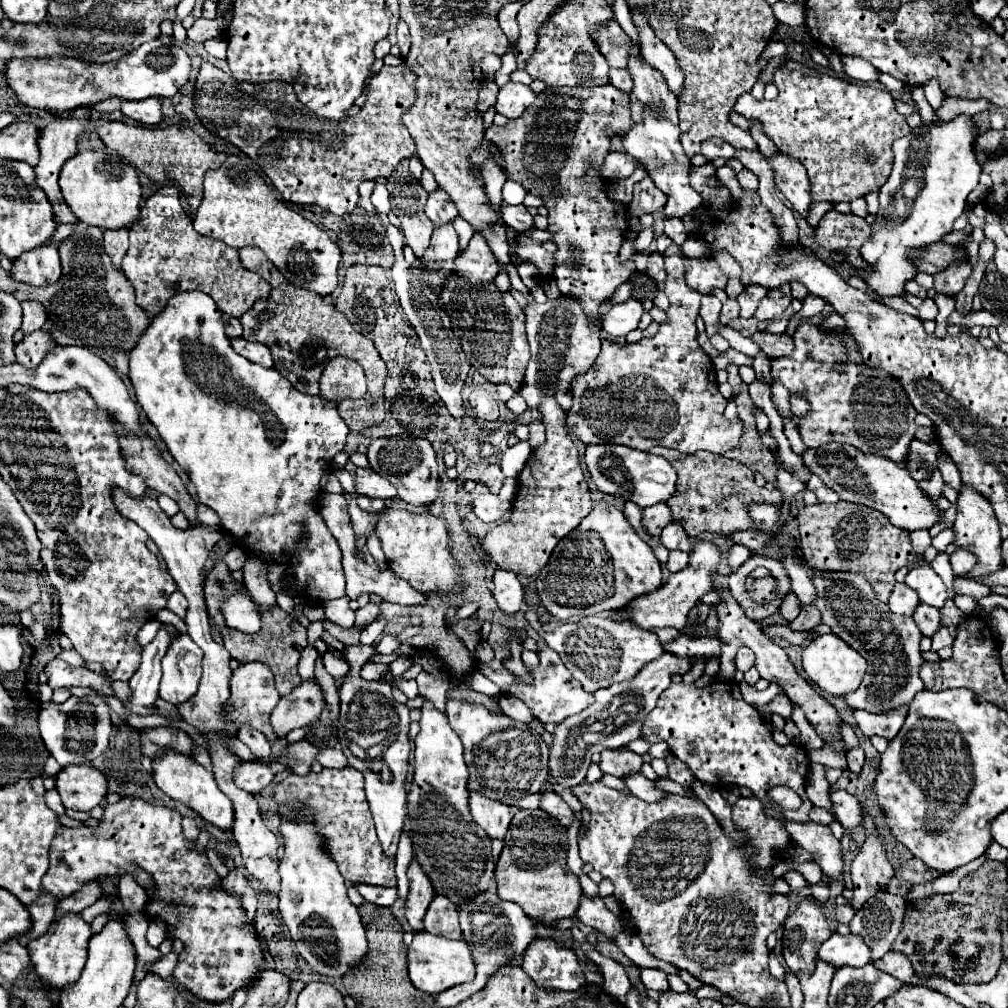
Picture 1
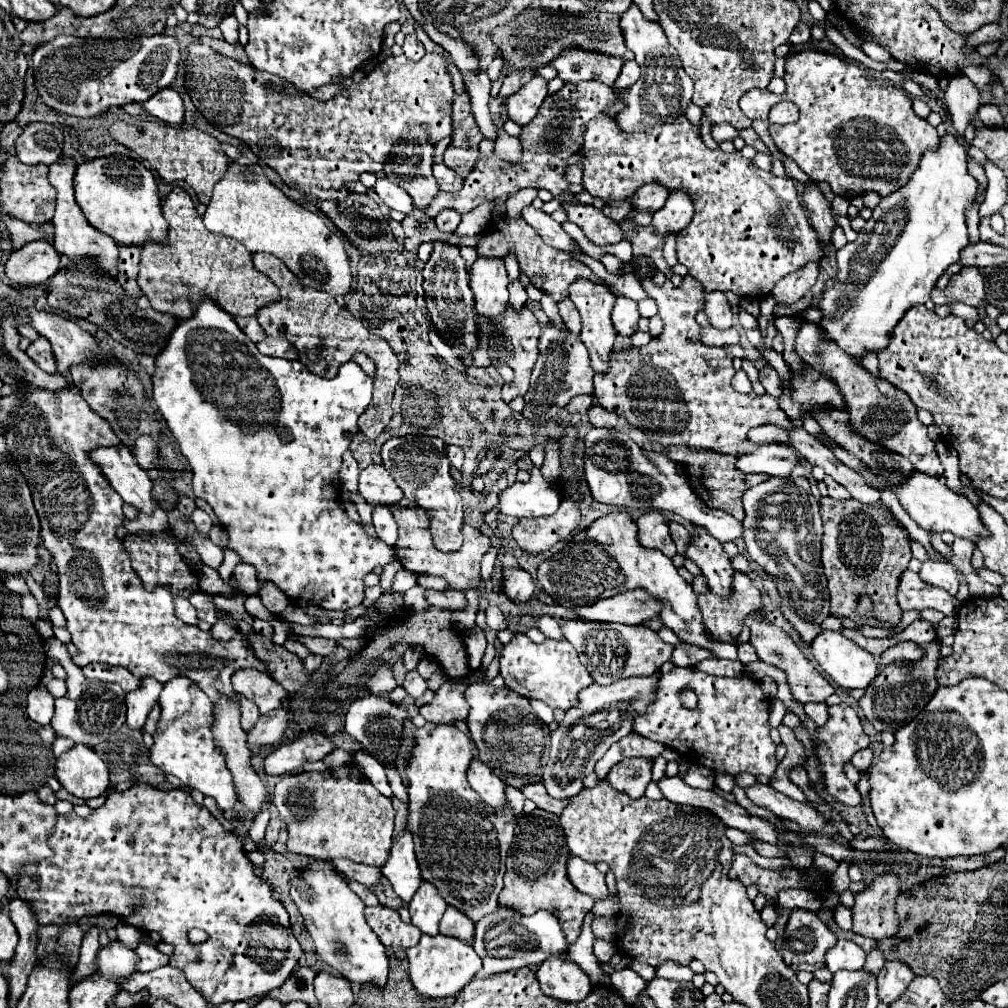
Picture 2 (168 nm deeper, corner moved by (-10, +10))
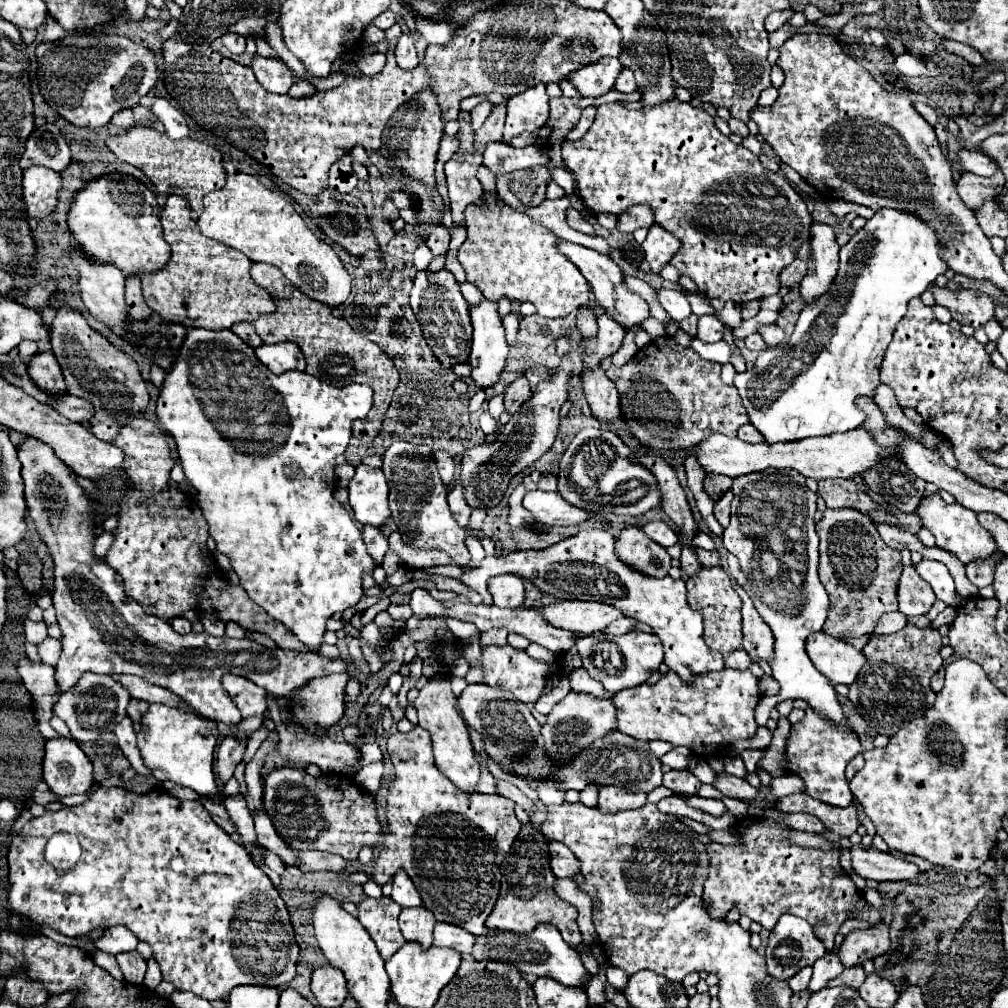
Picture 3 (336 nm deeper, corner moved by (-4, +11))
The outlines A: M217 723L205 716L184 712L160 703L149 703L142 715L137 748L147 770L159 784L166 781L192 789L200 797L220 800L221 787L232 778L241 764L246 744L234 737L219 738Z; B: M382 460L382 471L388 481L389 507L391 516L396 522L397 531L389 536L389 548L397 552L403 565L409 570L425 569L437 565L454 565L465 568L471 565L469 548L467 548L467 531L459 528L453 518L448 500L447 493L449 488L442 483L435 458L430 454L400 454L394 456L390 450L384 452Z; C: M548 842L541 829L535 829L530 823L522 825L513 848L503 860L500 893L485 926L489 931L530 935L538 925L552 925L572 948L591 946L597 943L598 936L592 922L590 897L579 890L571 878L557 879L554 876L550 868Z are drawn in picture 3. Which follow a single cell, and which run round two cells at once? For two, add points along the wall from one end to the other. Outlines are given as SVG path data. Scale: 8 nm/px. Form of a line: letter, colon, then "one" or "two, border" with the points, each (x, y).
A: two, border (220, 739), (215, 749), (213, 766), (217, 783), (221, 786)
B: two, border (397, 531), (404, 541), (416, 549), (434, 548), (442, 550), (449, 557), (450, 563)
C: two, border (556, 878), (553, 890), (560, 898), (568, 901), (575, 907), (576, 922), (583, 944)

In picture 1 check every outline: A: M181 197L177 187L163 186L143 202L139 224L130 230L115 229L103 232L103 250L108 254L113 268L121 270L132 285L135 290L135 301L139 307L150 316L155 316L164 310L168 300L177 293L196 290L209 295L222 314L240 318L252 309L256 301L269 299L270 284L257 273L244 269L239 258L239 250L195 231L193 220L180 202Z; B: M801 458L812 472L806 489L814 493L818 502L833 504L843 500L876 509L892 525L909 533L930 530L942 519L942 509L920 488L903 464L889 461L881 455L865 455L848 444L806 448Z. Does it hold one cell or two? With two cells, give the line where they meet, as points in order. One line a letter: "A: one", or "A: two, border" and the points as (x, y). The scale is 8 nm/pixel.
A: two, border (129, 230), (128, 248), (120, 262), (121, 269)
B: two, border (812, 474), (815, 474), (840, 499)

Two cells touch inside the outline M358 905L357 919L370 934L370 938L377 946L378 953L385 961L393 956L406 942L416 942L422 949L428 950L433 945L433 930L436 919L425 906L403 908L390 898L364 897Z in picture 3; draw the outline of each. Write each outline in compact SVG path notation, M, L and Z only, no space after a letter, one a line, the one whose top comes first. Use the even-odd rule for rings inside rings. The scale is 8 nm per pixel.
M364 897L358 905L357 919L370 934L385 961L406 944L399 928L401 906L390 898Z
M425 906L403 908L399 914L399 928L405 942L416 942L422 949L433 945L433 930L436 919Z

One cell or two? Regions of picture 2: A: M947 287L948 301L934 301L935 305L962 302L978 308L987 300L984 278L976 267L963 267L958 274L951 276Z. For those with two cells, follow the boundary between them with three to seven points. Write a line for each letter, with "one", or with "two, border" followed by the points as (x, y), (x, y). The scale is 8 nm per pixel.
A: one

